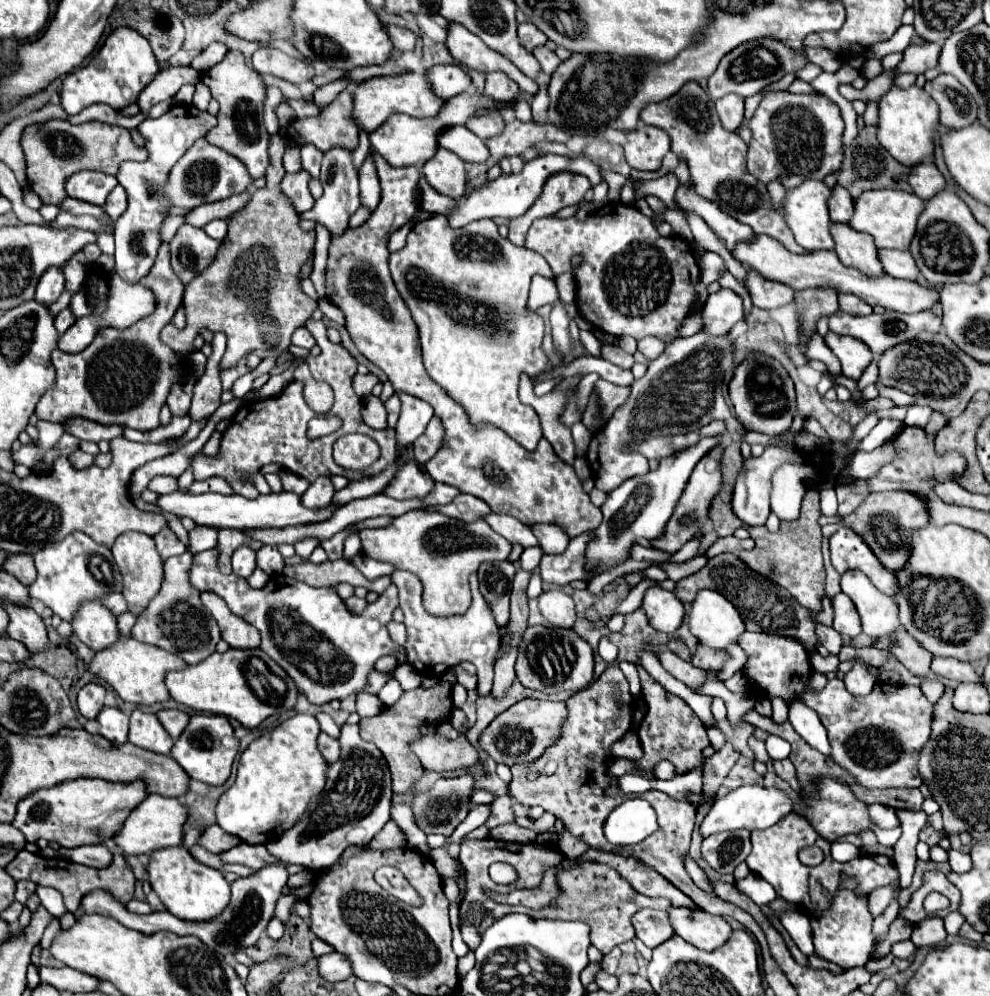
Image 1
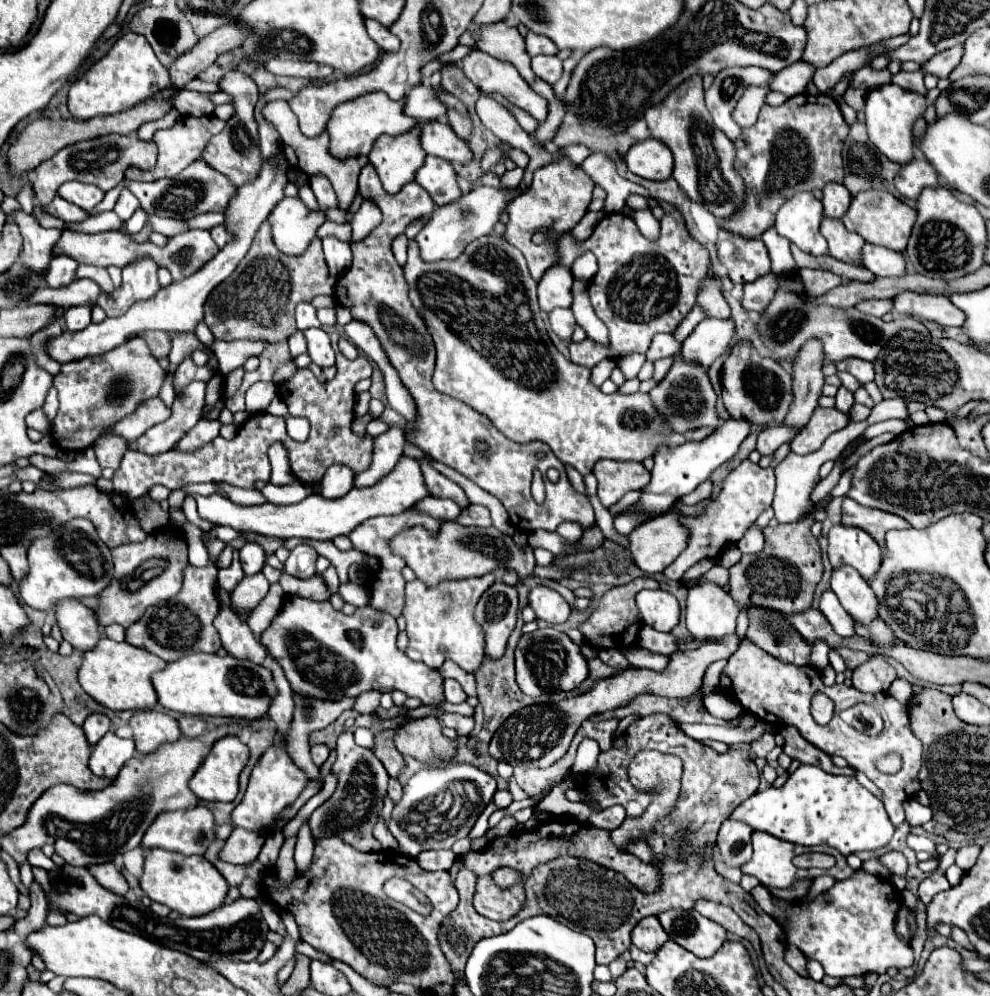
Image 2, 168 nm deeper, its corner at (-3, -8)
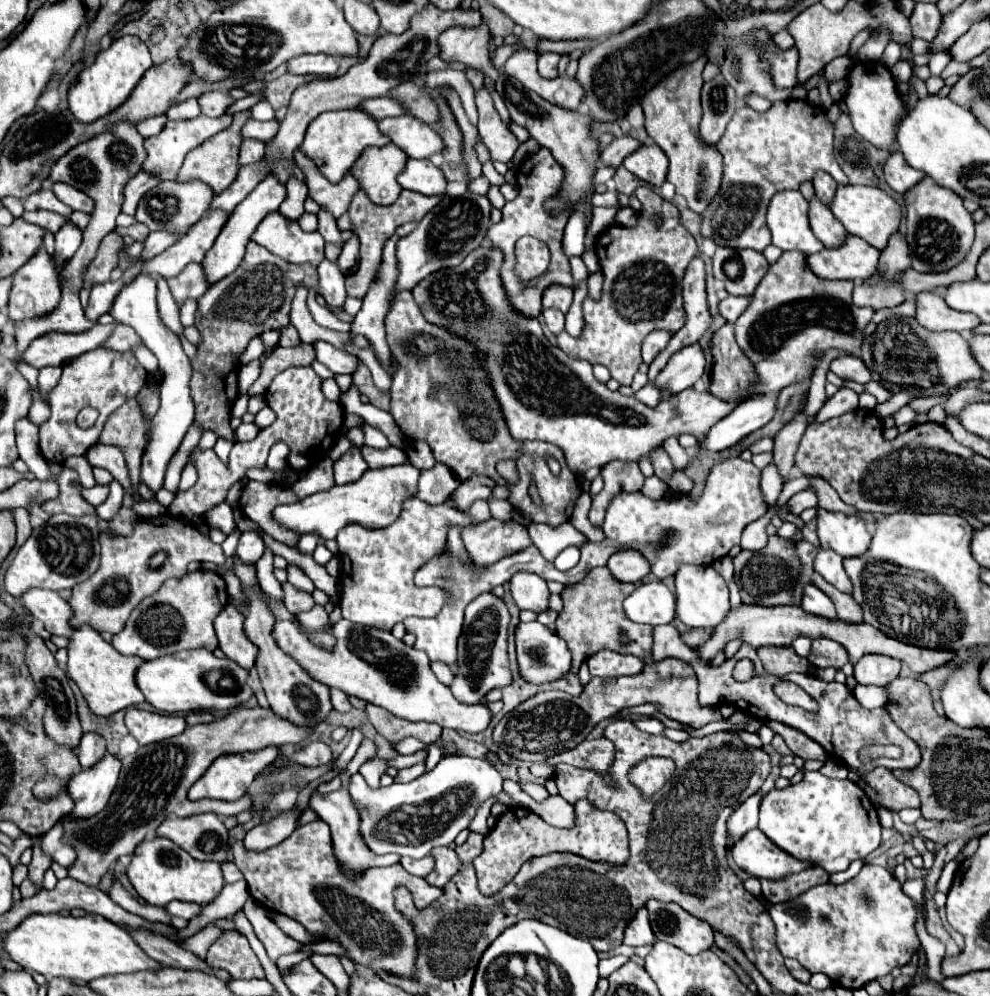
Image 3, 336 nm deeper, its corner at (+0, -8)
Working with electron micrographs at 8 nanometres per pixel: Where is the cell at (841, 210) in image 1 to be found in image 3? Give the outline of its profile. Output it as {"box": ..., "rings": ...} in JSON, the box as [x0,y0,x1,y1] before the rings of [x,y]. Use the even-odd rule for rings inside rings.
{"box":[813,173,837,205],"rings":[[[815,173],[815,175],[813,175],[813,187],[815,187],[815,195],[817,195],[825,205],[829,205],[831,199],[835,197],[837,183],[833,181],[833,177],[829,177],[829,173]]]}

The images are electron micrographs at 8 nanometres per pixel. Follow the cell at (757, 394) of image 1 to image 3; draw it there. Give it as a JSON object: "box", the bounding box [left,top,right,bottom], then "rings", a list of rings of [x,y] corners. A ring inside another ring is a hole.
{"box":[709,323,757,401],"rings":[[[725,323],[711,337],[711,371],[709,371],[709,393],[723,401],[737,399],[757,379],[753,363],[739,349],[733,325]]]}

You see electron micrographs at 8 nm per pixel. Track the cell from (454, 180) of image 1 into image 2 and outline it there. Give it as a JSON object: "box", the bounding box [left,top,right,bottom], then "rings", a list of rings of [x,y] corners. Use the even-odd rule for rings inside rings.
{"box":[416,157,462,205],"rings":[[[426,157],[424,165],[416,171],[416,183],[420,183],[430,193],[436,205],[450,205],[462,195],[454,167],[440,157]]]}

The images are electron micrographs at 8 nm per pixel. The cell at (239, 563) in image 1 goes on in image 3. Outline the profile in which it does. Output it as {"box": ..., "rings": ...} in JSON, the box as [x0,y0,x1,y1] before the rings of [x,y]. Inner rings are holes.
{"box":[237,531,265,563],"rings":[[[245,531],[239,537],[239,545],[237,545],[237,557],[245,563],[257,563],[261,559],[265,551],[265,543],[263,537],[257,531]]]}

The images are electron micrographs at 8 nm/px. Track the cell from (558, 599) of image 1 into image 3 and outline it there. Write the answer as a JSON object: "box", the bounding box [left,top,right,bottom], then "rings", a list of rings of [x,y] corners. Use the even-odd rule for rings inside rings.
{"box":[509,571,549,613],"rings":[[[519,571],[517,575],[511,577],[509,581],[509,589],[513,595],[513,601],[517,603],[519,609],[529,609],[535,613],[545,611],[549,605],[549,589],[547,583],[535,575],[535,573],[527,573],[527,571]]]}

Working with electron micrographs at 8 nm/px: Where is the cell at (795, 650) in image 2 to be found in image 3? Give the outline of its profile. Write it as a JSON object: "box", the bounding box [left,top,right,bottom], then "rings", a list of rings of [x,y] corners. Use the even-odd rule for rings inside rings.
{"box":[759,647,809,677],"rings":[[[759,647],[759,659],[765,673],[773,677],[785,677],[787,673],[809,673],[809,661],[799,657],[791,647]]]}

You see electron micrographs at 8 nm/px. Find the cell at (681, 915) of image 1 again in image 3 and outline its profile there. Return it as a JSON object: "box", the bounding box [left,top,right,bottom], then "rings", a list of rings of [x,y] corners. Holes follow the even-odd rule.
{"box":[645,899,713,955],"rings":[[[649,899],[645,909],[649,911],[651,929],[659,941],[667,941],[689,955],[707,951],[713,945],[713,929],[705,921],[691,917],[685,909],[677,907],[677,903]]]}

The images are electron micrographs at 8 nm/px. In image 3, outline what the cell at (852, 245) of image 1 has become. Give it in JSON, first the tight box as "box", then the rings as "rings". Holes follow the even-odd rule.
{"box":[809,197,847,247],"rings":[[[817,197],[809,201],[809,225],[815,237],[821,239],[825,247],[839,247],[847,237],[847,231],[841,225],[841,221],[837,221],[831,209],[825,203],[821,203]]]}

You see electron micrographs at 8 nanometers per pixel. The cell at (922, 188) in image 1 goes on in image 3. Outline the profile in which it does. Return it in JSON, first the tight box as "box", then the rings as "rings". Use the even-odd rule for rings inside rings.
{"box":[883,151,925,193],"rings":[[[899,151],[887,157],[883,169],[885,169],[885,181],[897,193],[905,193],[907,189],[911,189],[915,183],[919,183],[925,177],[921,171],[909,167]]]}

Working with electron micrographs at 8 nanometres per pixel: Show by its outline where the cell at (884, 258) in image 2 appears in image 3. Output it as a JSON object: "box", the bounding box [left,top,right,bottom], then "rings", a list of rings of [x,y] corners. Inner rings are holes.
{"box":[807,235,881,279],"rings":[[[847,235],[845,243],[839,245],[837,249],[823,249],[821,253],[813,253],[807,257],[807,263],[811,271],[821,277],[821,279],[867,279],[877,271],[877,261],[879,261],[881,251],[871,247],[867,241],[863,241],[857,235]]]}

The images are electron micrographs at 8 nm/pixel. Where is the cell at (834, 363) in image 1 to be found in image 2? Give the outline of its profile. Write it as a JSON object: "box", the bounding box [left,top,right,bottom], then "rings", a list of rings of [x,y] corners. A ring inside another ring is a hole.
{"box":[835,387,854,413],"rings":[[[839,387],[835,396],[835,408],[838,409],[838,411],[844,411],[844,413],[846,413],[846,411],[852,407],[852,403],[854,403],[852,393],[850,393],[846,387]]]}

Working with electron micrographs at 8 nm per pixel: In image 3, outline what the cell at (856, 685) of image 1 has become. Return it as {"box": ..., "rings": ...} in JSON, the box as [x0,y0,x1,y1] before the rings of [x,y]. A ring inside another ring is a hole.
{"box":[855,655,901,685],"rings":[[[865,655],[855,663],[855,679],[861,685],[887,685],[901,671],[901,663],[887,655]]]}

